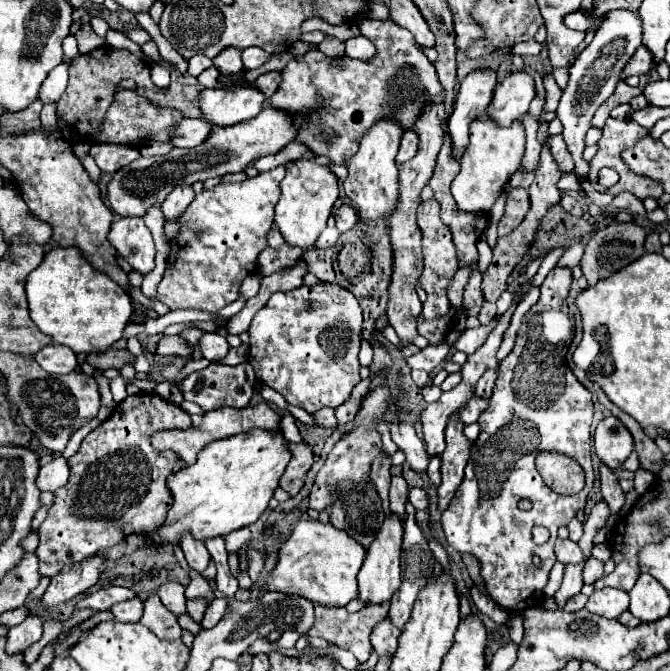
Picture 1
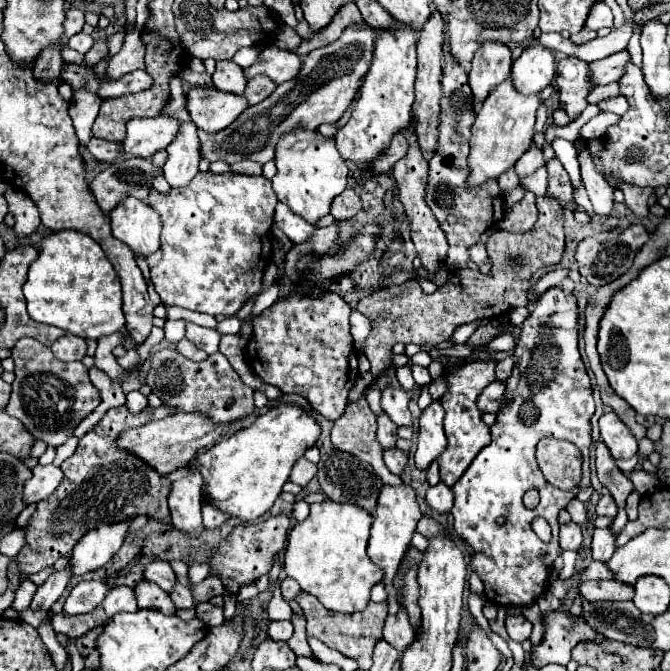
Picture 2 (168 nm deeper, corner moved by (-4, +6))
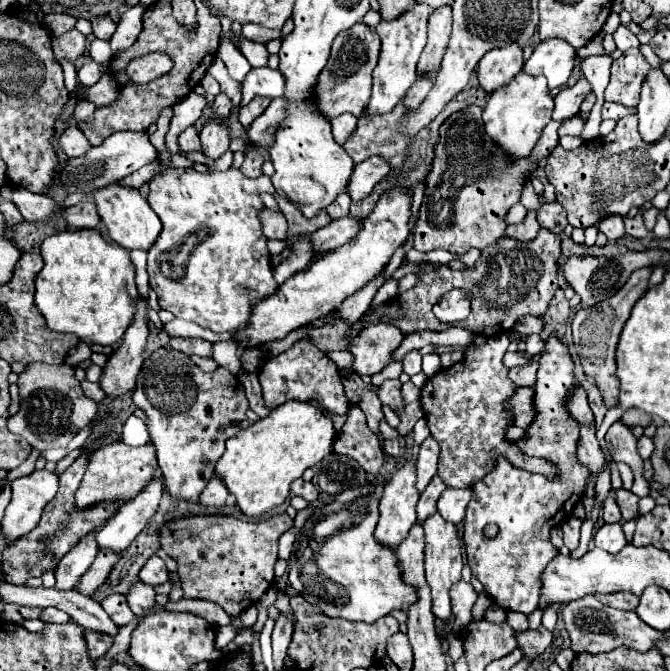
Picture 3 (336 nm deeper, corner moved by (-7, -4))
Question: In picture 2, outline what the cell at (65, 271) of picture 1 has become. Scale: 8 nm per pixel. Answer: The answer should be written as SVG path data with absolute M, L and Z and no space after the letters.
M54 232L42 240L40 256L28 270L24 284L28 314L32 320L62 328L80 338L98 340L124 328L122 288L118 274L102 252L100 244L82 232Z

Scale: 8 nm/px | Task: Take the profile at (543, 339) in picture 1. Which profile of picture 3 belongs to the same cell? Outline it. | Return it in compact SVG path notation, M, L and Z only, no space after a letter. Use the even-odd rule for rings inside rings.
M551 336L545 348L547 350L539 360L541 368L535 382L537 416L533 426L527 430L527 438L519 440L517 446L527 456L551 462L557 468L559 476L549 480L541 474L513 468L507 460L499 460L493 472L471 486L473 498L467 506L465 516L463 540L473 576L479 578L485 590L505 612L531 614L533 610L537 610L539 576L545 564L549 564L551 556L555 556L557 552L557 548L549 542L549 530L571 516L575 504L585 496L585 482L589 476L589 470L579 464L575 456L579 424L565 408L565 400L577 384L577 378L573 374L573 360L567 352L567 346L557 336ZM489 522L495 522L499 526L495 538L487 538L483 534L483 528Z

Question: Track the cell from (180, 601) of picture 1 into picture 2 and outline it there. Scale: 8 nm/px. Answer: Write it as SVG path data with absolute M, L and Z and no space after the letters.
M152 562L146 566L144 570L144 578L148 582L158 584L162 590L172 592L172 588L176 586L176 574L172 570L172 566L168 562Z

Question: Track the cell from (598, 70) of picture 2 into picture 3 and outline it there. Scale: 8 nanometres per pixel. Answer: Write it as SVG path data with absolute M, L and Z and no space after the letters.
M579 78L577 84L573 88L563 88L557 96L555 96L555 110L553 110L553 120L557 122L565 122L571 120L577 112L579 106L583 102L583 98L591 92L591 86L585 78Z

